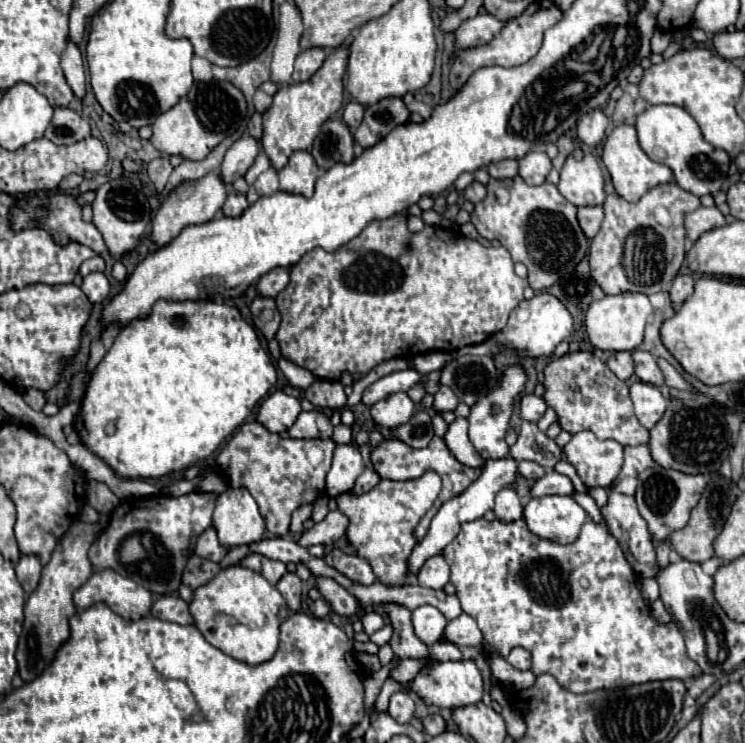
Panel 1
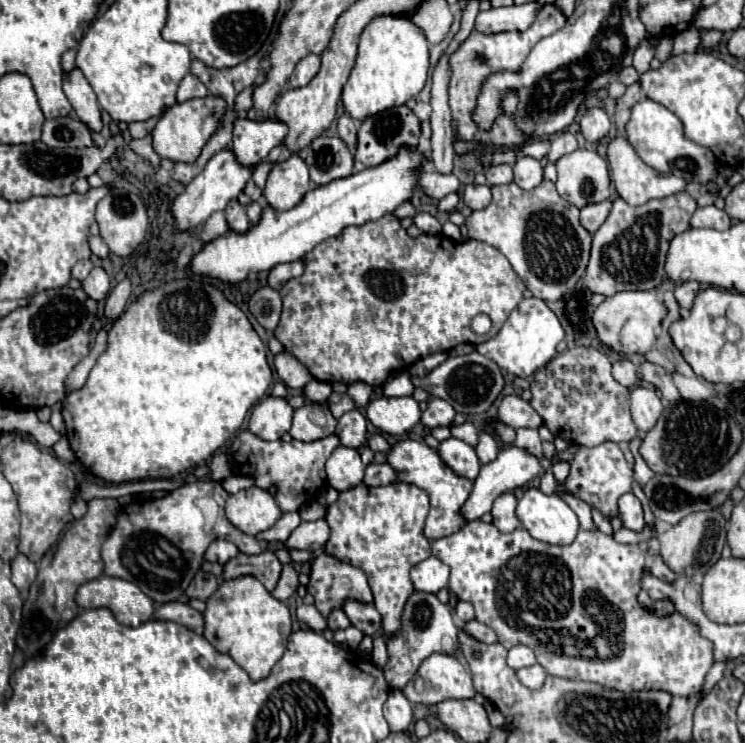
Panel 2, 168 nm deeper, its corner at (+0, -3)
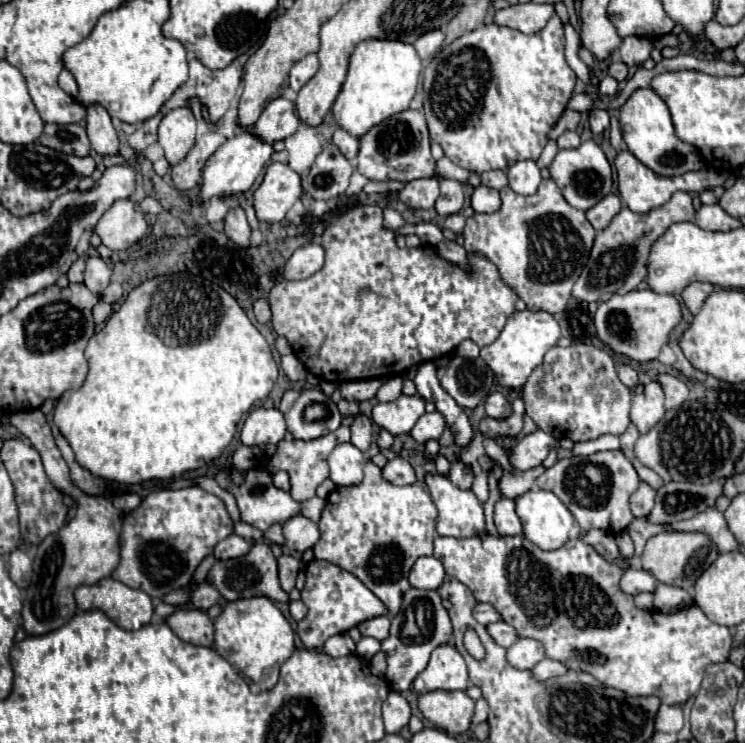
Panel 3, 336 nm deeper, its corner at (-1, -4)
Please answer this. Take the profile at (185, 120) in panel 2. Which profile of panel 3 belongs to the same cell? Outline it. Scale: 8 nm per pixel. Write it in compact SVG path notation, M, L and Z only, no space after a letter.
M188 107L170 111L158 127L158 143L164 147L164 155L170 165L180 163L194 147L196 119Z

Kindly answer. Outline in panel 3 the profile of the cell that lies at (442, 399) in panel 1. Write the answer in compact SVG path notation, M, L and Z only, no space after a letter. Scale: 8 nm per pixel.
M434 411L434 413L424 413L424 415L416 421L416 425L412 427L410 435L412 435L418 443L426 443L426 441L430 441L430 439L440 439L444 427L446 427L444 417L442 417L438 411Z

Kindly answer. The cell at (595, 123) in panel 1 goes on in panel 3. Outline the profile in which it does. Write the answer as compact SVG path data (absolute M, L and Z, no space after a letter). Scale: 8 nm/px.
M592 109L590 111L590 127L592 127L592 133L602 133L610 127L610 115L606 109Z

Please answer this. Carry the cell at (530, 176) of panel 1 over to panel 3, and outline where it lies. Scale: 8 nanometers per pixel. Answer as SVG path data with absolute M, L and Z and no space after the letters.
M518 161L508 169L508 185L520 195L534 195L540 185L540 169L536 161Z

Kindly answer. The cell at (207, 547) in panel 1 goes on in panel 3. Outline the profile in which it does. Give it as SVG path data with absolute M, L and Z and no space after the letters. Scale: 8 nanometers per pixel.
M228 535L226 539L222 539L216 549L214 549L214 557L216 559L234 559L234 557L242 557L250 551L252 543L246 541L244 537L238 537L238 535Z

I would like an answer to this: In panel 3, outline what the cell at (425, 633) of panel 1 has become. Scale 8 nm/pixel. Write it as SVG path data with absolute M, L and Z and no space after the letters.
M410 589L404 593L402 609L396 617L392 617L390 637L382 641L382 651L386 653L388 669L386 681L394 691L408 691L412 687L414 677L424 671L428 665L430 653L440 645L448 643L452 637L452 623L448 619L448 611L442 607L438 591L420 591Z

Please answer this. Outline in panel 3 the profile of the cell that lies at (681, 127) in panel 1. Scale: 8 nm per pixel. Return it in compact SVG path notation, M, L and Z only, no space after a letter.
M650 87L636 89L628 97L628 101L620 107L620 129L622 129L622 139L628 147L628 151L640 163L644 163L648 169L652 169L658 175L674 177L674 175L684 175L688 171L696 171L696 169L704 167L698 149L676 137L672 117L670 117L666 103Z

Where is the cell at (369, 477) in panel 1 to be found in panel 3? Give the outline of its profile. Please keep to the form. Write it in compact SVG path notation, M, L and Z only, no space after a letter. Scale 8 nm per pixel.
M402 457L388 461L388 465L382 469L382 473L392 485L412 485L412 483L416 483L414 467Z

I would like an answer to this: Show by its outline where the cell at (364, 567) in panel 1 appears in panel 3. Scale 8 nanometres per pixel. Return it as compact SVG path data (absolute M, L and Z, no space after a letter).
M312 559L306 567L306 585L302 589L302 603L308 607L306 617L298 623L298 635L308 649L322 649L328 637L346 633L348 629L372 617L386 615L386 605L352 573L328 561Z

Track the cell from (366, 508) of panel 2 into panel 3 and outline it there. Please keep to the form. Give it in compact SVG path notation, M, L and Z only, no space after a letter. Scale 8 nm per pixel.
M372 461L364 467L364 479L352 487L336 487L328 499L326 509L322 511L320 519L320 541L314 545L314 557L330 561L344 571L352 571L390 611L396 615L402 607L402 597L410 589L408 573L414 561L422 555L432 555L432 541L436 537L436 505L432 503L430 493L414 483L406 487L396 487L382 477L382 469L376 467Z

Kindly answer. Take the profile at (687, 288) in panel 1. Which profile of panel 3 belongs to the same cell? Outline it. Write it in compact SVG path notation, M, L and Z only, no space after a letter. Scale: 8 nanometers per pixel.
M700 281L690 283L690 285L682 291L682 299L684 299L684 303L686 303L686 307L690 309L692 315L696 315L696 313L700 311L702 303L706 301L706 297L708 297L712 291L714 291L714 285L712 285L712 283L700 283Z

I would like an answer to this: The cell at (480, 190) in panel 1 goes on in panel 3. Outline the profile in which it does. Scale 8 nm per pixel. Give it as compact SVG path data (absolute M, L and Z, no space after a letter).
M476 187L472 193L472 207L476 213L494 213L502 205L500 193L490 187Z

